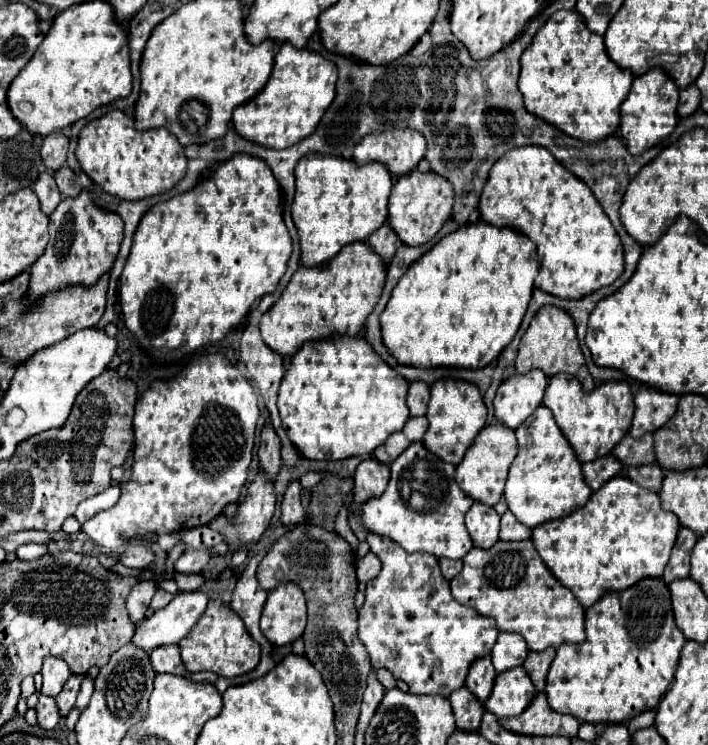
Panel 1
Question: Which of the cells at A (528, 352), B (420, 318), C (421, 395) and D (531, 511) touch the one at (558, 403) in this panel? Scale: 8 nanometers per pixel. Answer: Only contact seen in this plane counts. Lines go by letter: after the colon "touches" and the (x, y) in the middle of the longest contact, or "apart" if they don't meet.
A: touches (575, 378)
B: apart
C: apart
D: touches (562, 433)

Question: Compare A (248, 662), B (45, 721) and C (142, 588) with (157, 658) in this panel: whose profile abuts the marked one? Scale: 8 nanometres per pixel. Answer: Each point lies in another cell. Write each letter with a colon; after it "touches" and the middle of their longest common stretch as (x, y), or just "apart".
A: touches (182, 660)
B: apart
C: apart

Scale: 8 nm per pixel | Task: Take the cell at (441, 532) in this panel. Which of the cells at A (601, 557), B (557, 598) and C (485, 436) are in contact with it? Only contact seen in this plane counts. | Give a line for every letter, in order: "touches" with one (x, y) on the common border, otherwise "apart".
A: apart
B: touches (467, 553)
C: touches (459, 486)

